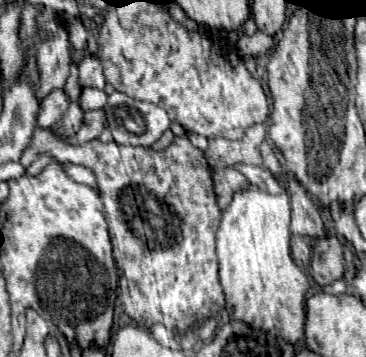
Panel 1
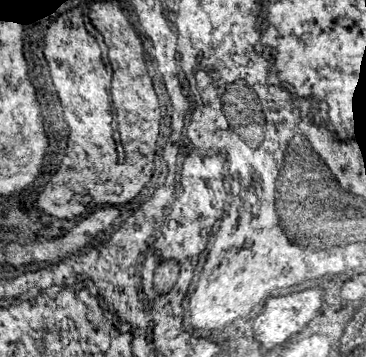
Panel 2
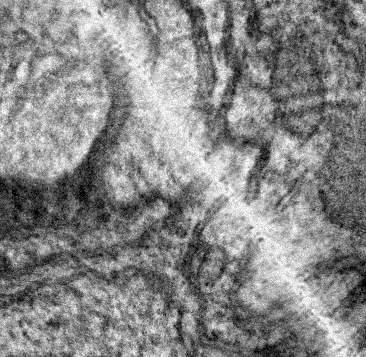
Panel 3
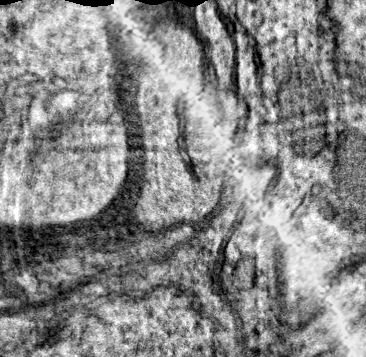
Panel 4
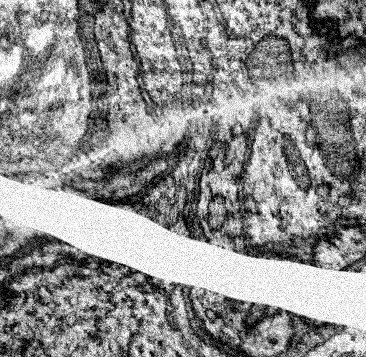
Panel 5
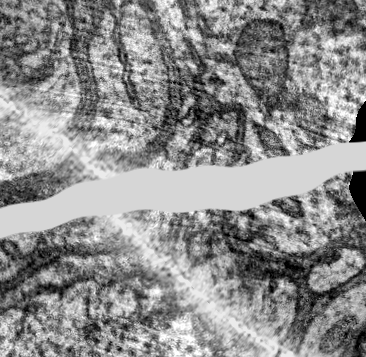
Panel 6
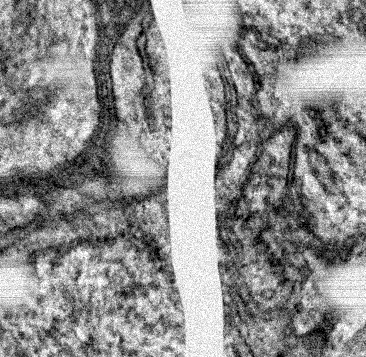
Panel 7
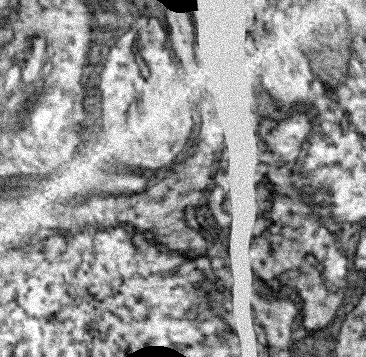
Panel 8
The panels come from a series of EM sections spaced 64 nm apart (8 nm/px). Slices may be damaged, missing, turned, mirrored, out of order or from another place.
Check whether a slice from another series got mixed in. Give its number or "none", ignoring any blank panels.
1

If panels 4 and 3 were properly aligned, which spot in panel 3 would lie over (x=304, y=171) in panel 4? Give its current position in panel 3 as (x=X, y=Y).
(x=297, y=152)

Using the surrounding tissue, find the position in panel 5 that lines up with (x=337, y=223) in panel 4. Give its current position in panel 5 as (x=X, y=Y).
(x=310, y=197)

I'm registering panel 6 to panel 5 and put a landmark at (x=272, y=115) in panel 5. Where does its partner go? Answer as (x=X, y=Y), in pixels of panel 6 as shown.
(x=257, y=124)

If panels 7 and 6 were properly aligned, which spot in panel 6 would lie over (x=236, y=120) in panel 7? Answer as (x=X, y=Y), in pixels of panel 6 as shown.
(x=179, y=97)

